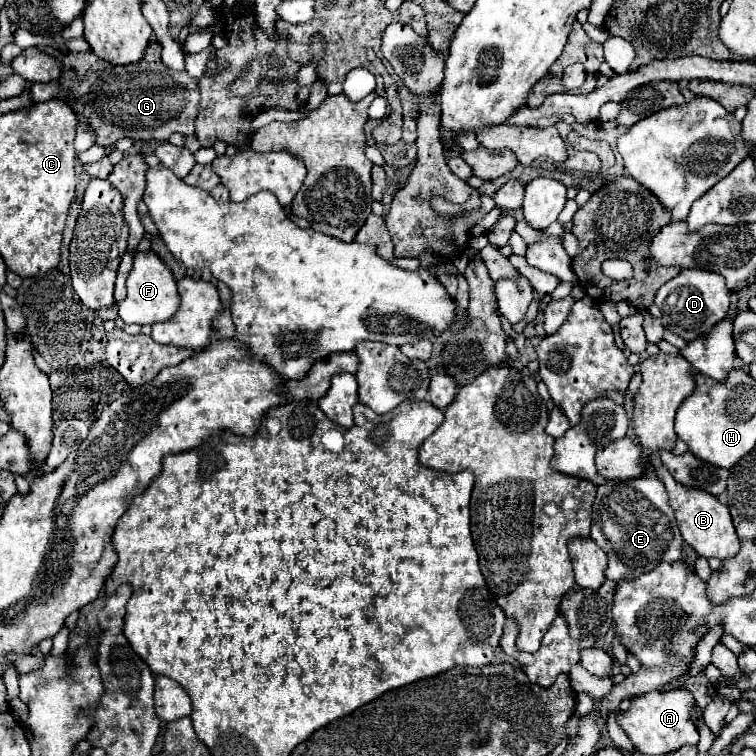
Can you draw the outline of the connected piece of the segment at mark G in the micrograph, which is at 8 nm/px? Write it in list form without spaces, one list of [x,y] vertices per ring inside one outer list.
[[[152,41],[144,51],[144,57],[126,67],[110,65],[94,53],[68,53],[62,57],[62,65],[62,87],[68,93],[68,97],[62,99],[80,101],[80,113],[98,133],[98,145],[108,147],[124,137],[136,141],[168,141],[176,131],[182,135],[194,135],[194,119],[200,103],[198,79],[164,67],[158,43]]]

